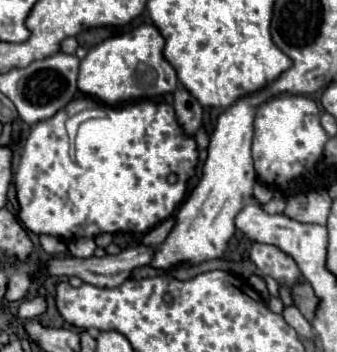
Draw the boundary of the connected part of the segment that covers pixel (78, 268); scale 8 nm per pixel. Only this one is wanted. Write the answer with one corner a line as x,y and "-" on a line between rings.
128,247
118,255
106,257
88,257
88,259
50,259
48,261
48,275
66,275
66,277
80,277
84,283
96,287
118,287
122,281
130,277
136,267
148,265
154,255
154,247

